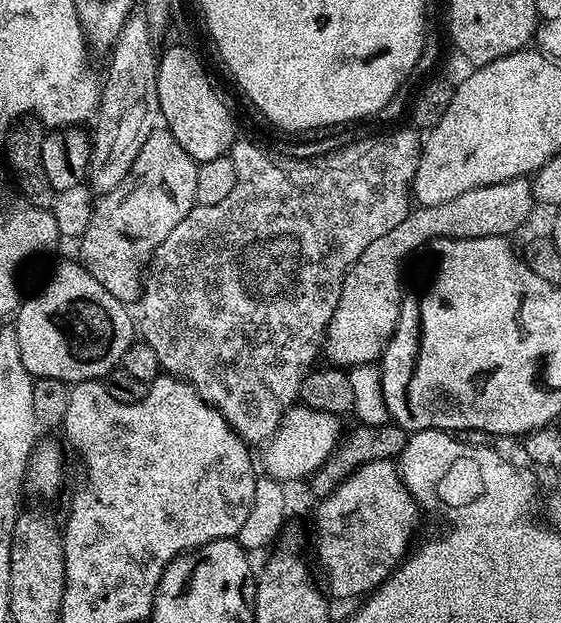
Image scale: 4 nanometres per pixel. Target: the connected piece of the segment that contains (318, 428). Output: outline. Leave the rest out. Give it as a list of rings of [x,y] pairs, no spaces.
[[[305,405],[291,406],[276,429],[275,435],[263,446],[264,453],[260,463],[263,472],[281,483],[296,481],[311,476],[318,467],[322,467],[336,452],[341,440],[341,418],[334,413],[323,413],[320,409],[311,409]]]

